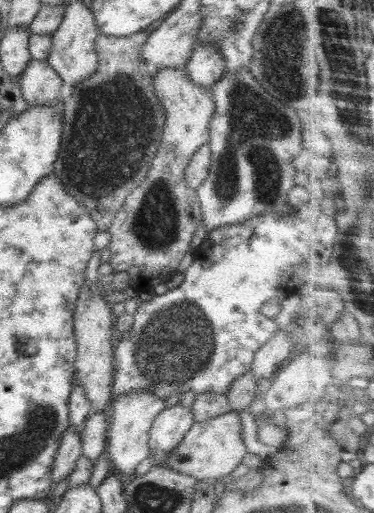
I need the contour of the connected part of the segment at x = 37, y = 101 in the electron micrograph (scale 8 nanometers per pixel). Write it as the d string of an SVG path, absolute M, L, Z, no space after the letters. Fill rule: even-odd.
M32 57L20 73L19 80L28 107L53 106L57 108L63 104L61 88L64 81L46 60L36 60Z

